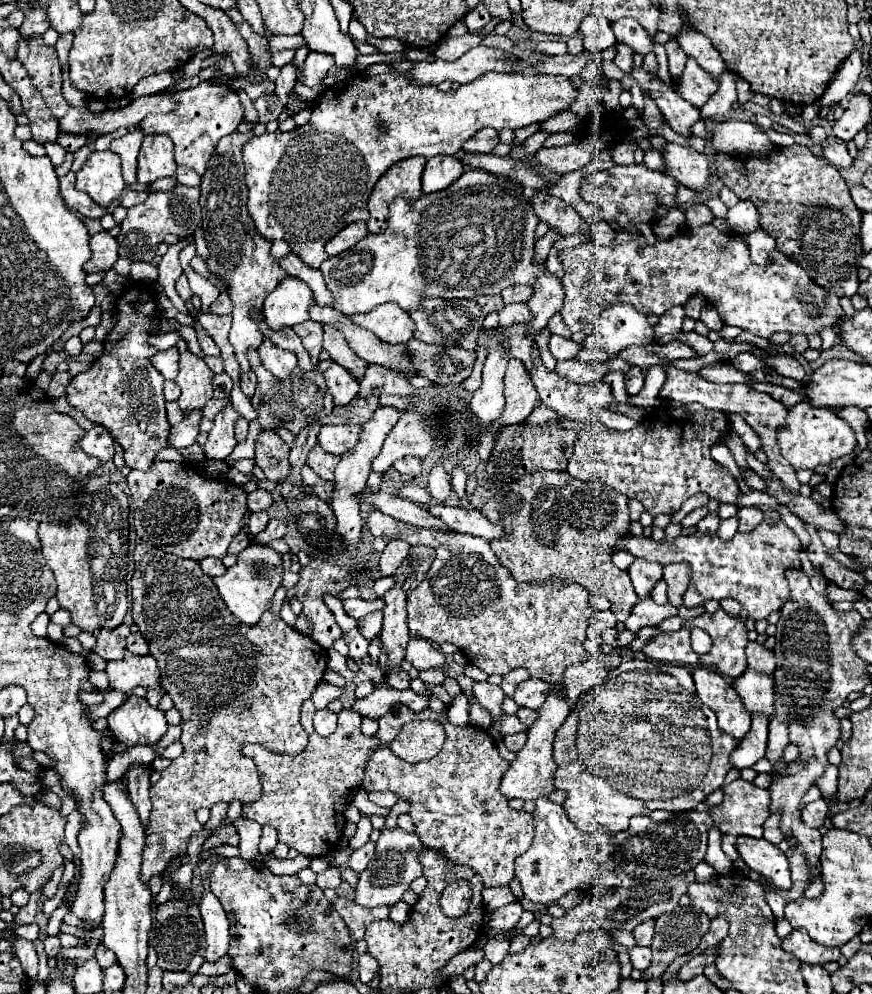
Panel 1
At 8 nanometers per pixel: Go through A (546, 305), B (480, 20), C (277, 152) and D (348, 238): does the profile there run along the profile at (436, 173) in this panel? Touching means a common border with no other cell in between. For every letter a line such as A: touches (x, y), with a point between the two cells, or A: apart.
A: touches (445, 187)
B: apart
C: touches (439, 155)
D: apart

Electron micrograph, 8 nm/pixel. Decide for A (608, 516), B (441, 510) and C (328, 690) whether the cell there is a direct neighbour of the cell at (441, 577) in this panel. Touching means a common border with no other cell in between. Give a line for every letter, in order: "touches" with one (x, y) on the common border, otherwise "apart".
A: touches (532, 583)
B: touches (469, 534)
C: apart

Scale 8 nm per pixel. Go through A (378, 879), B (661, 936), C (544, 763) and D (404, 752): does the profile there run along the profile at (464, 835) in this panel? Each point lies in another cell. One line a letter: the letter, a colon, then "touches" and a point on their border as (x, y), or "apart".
A: touches (419, 837)
B: apart
C: touches (499, 783)
D: touches (399, 734)

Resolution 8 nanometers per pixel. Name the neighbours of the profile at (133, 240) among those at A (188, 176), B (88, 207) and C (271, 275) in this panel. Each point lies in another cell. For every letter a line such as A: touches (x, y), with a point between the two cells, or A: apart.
A: touches (188, 186)
B: apart
C: touches (199, 205)

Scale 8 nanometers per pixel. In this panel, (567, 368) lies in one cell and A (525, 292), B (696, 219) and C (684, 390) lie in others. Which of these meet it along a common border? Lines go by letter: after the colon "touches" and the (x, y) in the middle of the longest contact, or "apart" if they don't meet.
A: apart
B: apart
C: apart

